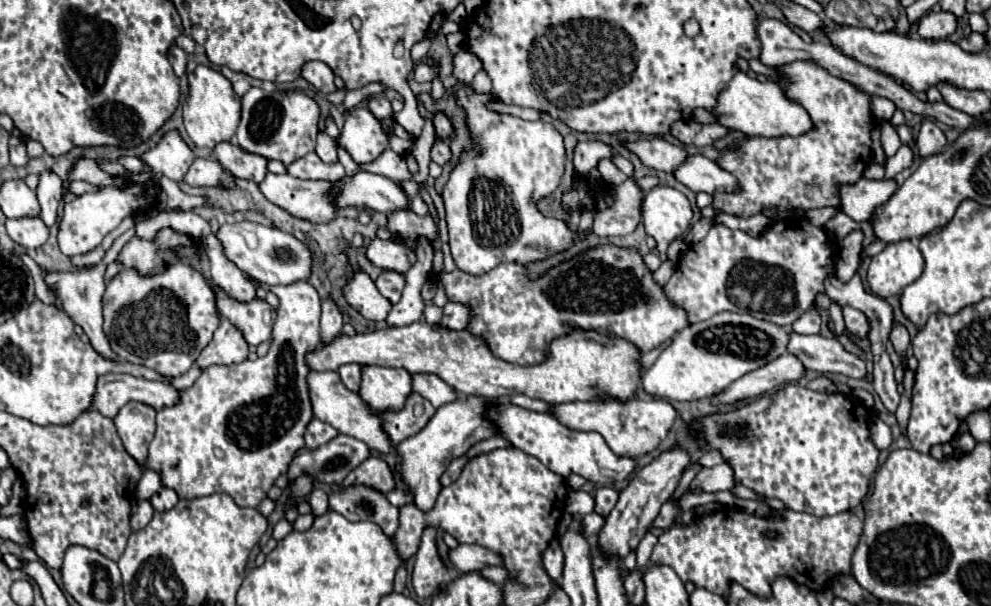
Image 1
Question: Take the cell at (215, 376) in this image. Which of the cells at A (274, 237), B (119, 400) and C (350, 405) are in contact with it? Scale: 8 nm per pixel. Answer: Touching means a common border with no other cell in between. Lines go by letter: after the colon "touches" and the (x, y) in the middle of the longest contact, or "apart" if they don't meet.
A: touches (287, 285)
B: touches (171, 404)
C: touches (308, 394)

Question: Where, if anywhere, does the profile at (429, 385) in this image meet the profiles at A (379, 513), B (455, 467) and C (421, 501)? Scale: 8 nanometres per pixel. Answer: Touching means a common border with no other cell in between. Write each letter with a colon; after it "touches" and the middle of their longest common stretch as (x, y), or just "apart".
A: apart
B: apart
C: touches (448, 403)

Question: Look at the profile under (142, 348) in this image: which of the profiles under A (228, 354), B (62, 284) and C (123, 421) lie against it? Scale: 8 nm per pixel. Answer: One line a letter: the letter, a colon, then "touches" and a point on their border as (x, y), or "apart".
A: touches (207, 343)
B: touches (102, 324)
C: apart

